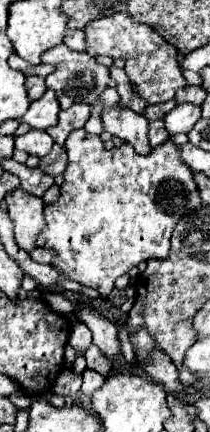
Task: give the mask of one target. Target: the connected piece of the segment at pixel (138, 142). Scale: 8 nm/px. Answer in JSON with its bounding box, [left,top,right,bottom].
[101,106,153,154]

